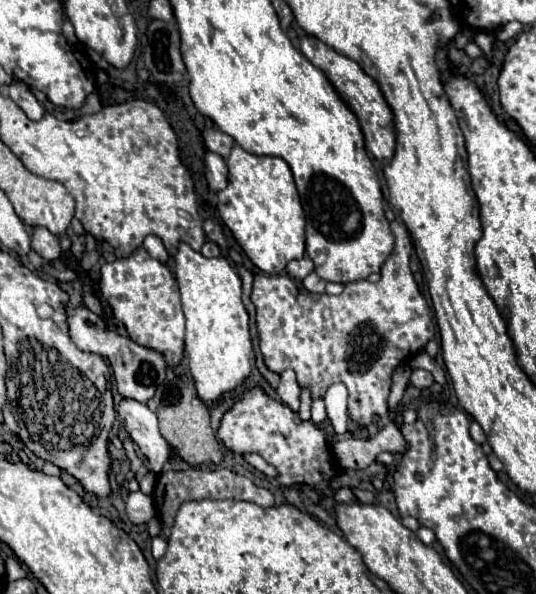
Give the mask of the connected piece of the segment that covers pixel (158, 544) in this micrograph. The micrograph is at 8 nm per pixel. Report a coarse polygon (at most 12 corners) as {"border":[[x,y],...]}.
{"border":[[152,538],[151,553],[156,560],[165,555],[167,541]]}

